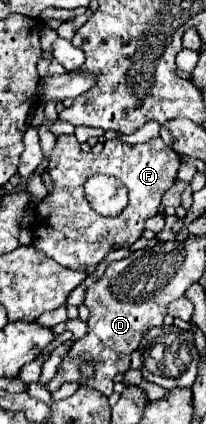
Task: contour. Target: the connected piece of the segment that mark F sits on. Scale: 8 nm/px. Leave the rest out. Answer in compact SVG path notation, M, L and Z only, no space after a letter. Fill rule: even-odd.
M75 134L57 136L57 144L49 156L49 174L53 190L37 204L31 232L35 234L33 246L45 256L53 258L63 268L83 270L87 276L95 272L103 258L119 248L129 248L145 230L145 220L157 216L163 194L175 184L179 154L171 152L157 136L145 144L125 144L121 140L107 140L99 154L83 152ZM107 174L119 178L129 190L129 206L115 218L103 218L91 210L83 198L83 184L87 176Z

